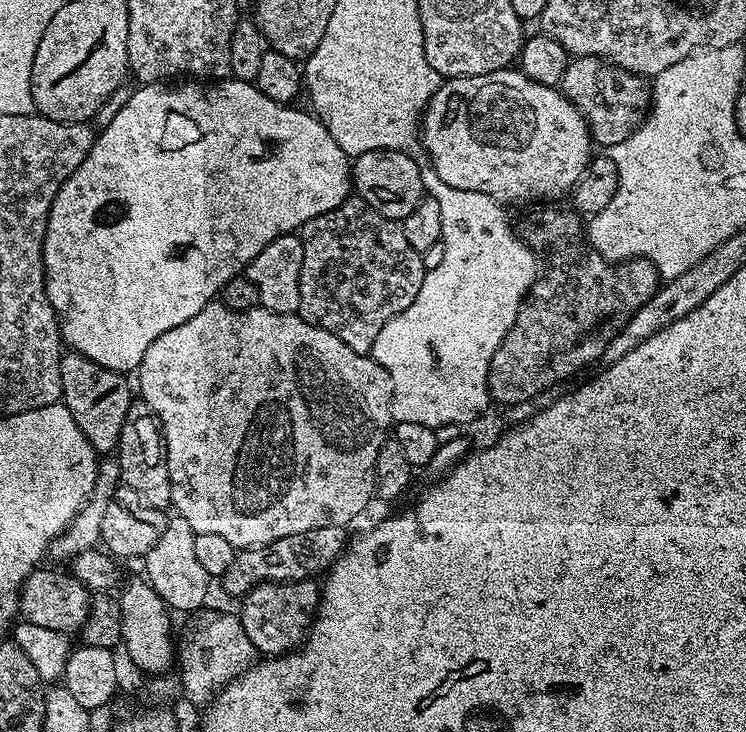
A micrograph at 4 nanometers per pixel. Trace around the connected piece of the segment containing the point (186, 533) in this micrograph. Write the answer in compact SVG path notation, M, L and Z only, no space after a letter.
M173 515L168 521L166 530L162 530L162 538L158 538L158 542L154 542L154 546L150 546L150 550L142 557L146 583L158 594L158 598L162 598L162 602L176 614L196 612L208 600L210 578L194 551L195 537L196 532L190 526L190 522L186 522L186 518Z

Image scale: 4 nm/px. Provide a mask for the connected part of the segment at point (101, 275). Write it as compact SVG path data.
M229 78L215 82L141 84L135 90L137 92L113 114L112 121L104 129L96 132L96 140L90 146L90 154L86 154L82 166L78 166L78 170L74 170L74 174L70 174L70 178L66 178L66 182L60 186L58 194L50 206L50 214L46 222L46 238L44 239L44 285L46 294L50 298L50 306L56 311L56 319L60 321L60 335L63 343L71 351L81 352L86 358L98 362L98 366L106 366L110 370L125 374L131 373L131 368L132 371L139 369L142 358L146 354L146 350L150 350L150 342L154 342L154 338L160 338L162 334L166 334L166 330L174 330L174 326L182 326L182 322L194 318L194 314L198 314L198 310L213 303L219 297L222 286L226 286L226 282L230 282L230 278L241 275L247 269L249 262L258 258L258 253L265 246L270 246L270 242L274 242L274 238L295 233L303 224L310 222L310 218L318 218L318 214L326 214L326 210L334 210L338 206L342 206L342 202L349 199L350 193L353 191L350 157L342 150L342 146L338 146L338 142L334 142L334 138L330 138L330 130L326 130L324 123L311 111L303 112L302 109L296 108L300 106L279 104L266 98L266 94L259 92L255 83Z

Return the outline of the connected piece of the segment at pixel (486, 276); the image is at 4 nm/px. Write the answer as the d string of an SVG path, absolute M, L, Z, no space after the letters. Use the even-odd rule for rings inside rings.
M424 162L420 164L420 173L422 174L422 182L427 195L434 198L434 202L438 202L438 206L442 210L442 230L446 234L446 254L442 254L442 263L433 268L427 269L422 278L422 290L418 290L418 298L414 298L414 302L410 302L410 306L406 306L406 310L402 310L402 314L398 314L394 318L390 318L390 322L386 322L386 326L382 326L378 338L374 338L374 346L370 353L372 359L379 362L386 370L386 374L390 374L390 382L392 383L392 418L396 424L402 422L419 422L422 426L430 426L437 430L448 428L451 424L468 424L471 420L476 420L490 405L490 397L488 394L488 371L490 370L490 362L494 358L494 354L498 350L498 346L506 338L506 334L514 326L516 315L524 302L532 285L538 279L538 271L536 272L536 256L537 253L519 235L512 233L512 224L508 221L505 205L499 200L490 198L486 194L478 194L474 190L454 190L454 186L442 182L442 178L438 178L438 174L433 170L431 163Z

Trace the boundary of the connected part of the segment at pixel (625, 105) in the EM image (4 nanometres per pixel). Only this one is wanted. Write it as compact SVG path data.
M577 56L569 59L558 85L572 105L584 116L592 139L597 145L612 149L615 144L630 138L634 130L644 122L650 104L650 84L647 79L634 74L609 60L597 56Z

